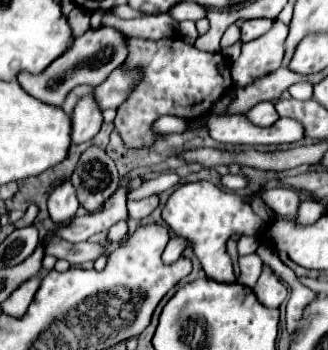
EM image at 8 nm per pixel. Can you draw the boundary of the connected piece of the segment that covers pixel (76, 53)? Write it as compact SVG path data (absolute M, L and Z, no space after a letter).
M90 28L80 38L74 38L74 46L70 46L46 70L42 70L40 74L22 70L16 78L18 78L18 84L24 88L24 92L28 92L32 98L46 102L50 106L62 106L64 98L72 88L80 84L90 84L90 86L102 84L108 78L108 74L126 60L126 54L128 50L126 50L122 32L114 28Z

